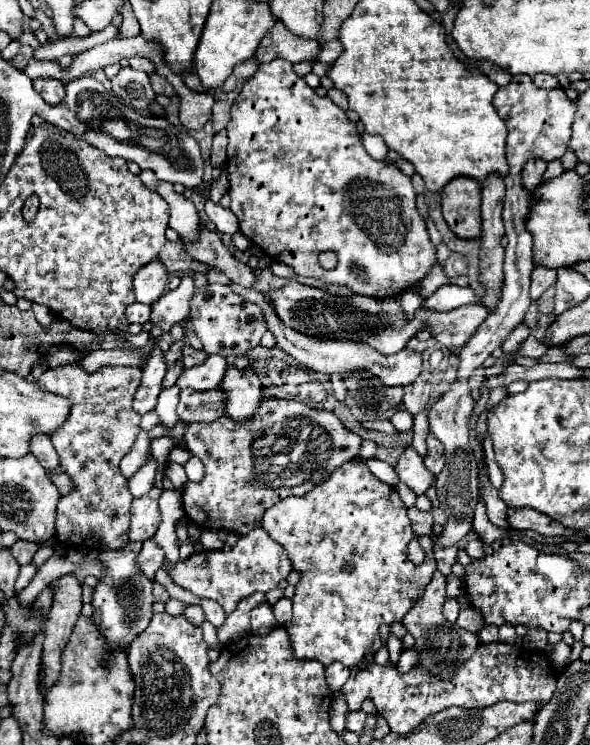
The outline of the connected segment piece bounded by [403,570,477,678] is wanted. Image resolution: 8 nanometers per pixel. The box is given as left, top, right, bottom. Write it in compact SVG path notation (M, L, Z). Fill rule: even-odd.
M435 570L431 582L425 586L425 594L421 602L417 602L403 618L403 626L415 638L415 650L419 652L417 668L427 670L437 678L451 678L457 666L463 666L477 650L477 634L451 624L443 616L443 602L445 602L445 576Z

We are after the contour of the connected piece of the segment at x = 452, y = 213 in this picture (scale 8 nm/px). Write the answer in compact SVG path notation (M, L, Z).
M469 176L453 178L441 190L443 216L449 228L461 238L481 236L481 184Z

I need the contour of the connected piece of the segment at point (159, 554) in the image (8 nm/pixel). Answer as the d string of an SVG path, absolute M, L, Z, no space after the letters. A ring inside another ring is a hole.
M145 540L143 550L137 556L137 566L143 570L143 574L147 574L147 578L153 578L159 566L163 564L163 560L165 560L165 552L153 540Z

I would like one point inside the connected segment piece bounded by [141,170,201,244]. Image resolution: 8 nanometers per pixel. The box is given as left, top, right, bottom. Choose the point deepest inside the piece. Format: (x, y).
(184, 219)

